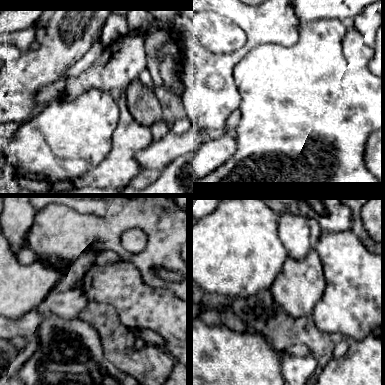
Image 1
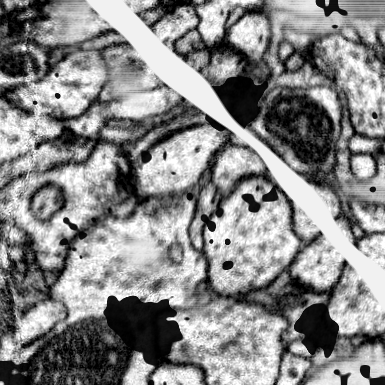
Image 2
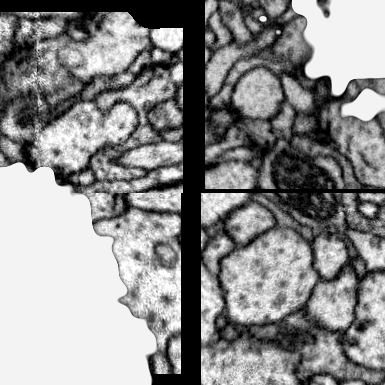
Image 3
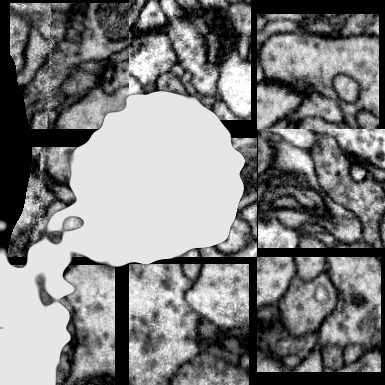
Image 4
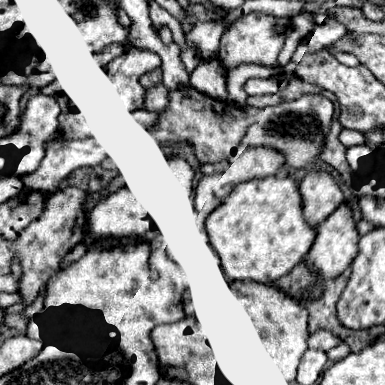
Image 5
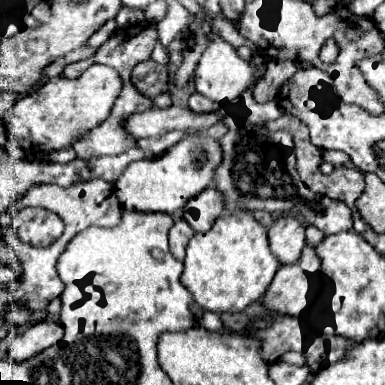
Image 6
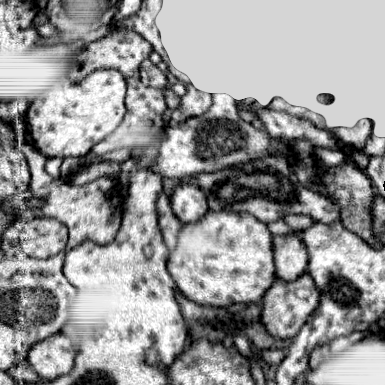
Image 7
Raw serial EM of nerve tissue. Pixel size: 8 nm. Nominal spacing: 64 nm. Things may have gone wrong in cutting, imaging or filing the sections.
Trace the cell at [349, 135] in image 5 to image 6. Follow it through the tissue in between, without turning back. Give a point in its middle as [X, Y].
[337, 158]

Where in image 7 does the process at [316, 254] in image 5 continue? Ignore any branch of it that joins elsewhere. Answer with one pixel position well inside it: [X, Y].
[285, 308]

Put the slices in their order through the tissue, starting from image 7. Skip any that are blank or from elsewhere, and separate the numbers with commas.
7, 4, 1, 6, 3, 2, 5

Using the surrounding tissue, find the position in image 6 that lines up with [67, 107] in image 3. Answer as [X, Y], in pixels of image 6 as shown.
[37, 86]

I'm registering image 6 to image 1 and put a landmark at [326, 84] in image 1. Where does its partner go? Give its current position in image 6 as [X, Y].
[148, 268]

